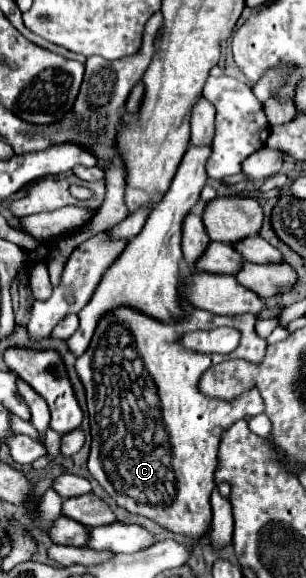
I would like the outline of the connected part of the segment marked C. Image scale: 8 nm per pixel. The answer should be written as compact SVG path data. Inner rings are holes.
M181 302L187 318L177 324L161 324L153 318L139 314L137 310L123 308L111 312L101 320L97 332L85 352L77 358L75 372L85 388L89 426L91 426L91 452L87 468L91 476L105 488L105 492L125 510L141 514L159 526L189 536L193 540L203 538L209 532L211 524L211 492L215 490L215 472L219 468L219 442L221 434L238 420L247 420L251 416L263 414L265 404L257 390L241 394L237 400L223 402L201 396L197 382L201 374L217 362L223 362L225 356L203 356L189 352L177 344L179 336L189 330L209 330L217 326L231 326L241 332L241 342L235 352L227 358L245 358L249 362L261 362L265 356L267 342L255 332L255 316L237 314L237 316L217 316L205 310L195 310L189 304Z

